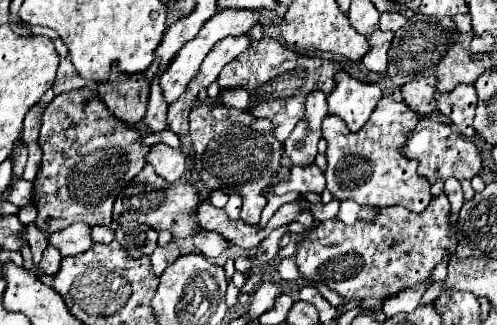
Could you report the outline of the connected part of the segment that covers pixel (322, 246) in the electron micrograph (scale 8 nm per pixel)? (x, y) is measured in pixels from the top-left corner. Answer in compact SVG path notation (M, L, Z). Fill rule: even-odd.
M440 193L422 213L410 213L402 206L391 206L378 209L374 223L366 223L366 219L358 219L354 225L344 225L340 219L322 221L298 245L298 271L304 279L336 291L344 303L368 297L384 301L402 289L420 283L430 285L432 269L444 257L452 257L458 245L450 215L450 201L446 193Z

